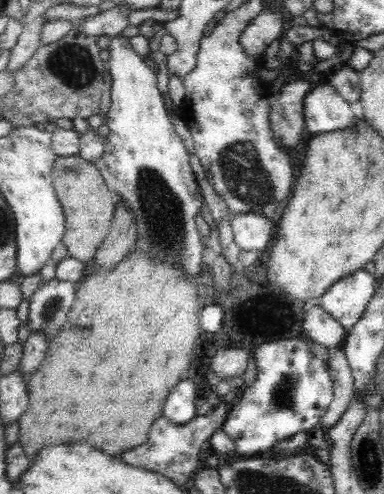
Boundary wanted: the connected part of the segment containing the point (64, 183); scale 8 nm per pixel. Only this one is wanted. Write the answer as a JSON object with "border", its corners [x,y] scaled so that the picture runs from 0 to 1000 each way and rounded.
{"border":[[[208,314],[151,316],[141,330],[141,381],[169,433],[172,462],[161,492],[180,520],[229,536],[284,474],[305,409],[289,399],[271,358],[245,328]]]}

